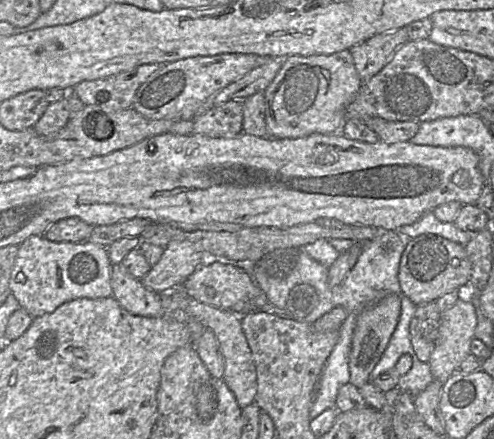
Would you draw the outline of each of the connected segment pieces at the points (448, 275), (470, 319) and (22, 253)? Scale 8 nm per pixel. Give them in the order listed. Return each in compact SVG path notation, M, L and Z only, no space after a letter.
M422 234L411 238L402 253L398 280L401 295L408 297L416 306L436 301L452 290L468 283L472 272L465 245L435 234Z
M458 299L441 313L435 347L428 361L435 380L445 383L470 354L476 325L476 307L469 300Z
M43 235L31 236L18 246L9 287L20 309L27 311L33 318L51 313L70 300L112 296L112 263L107 248L89 241L52 242Z

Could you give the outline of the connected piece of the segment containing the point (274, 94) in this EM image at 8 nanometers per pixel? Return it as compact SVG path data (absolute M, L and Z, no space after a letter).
M342 50L331 55L294 55L284 58L278 73L263 91L268 137L295 139L313 133L338 133L346 122L346 109L362 83L349 50Z

